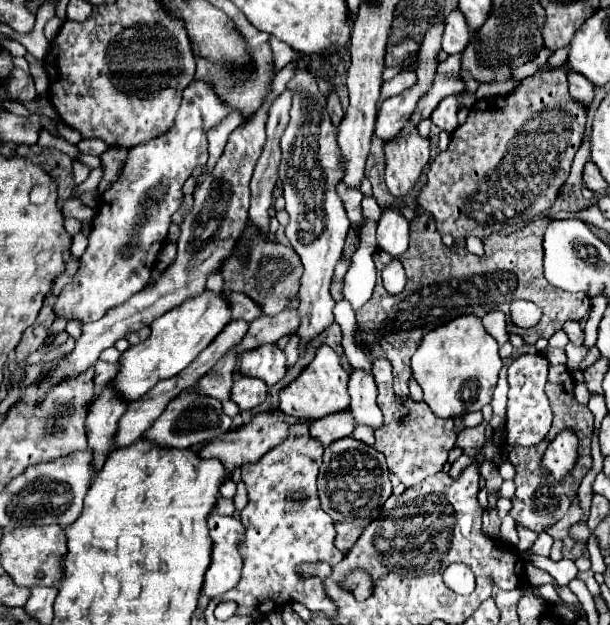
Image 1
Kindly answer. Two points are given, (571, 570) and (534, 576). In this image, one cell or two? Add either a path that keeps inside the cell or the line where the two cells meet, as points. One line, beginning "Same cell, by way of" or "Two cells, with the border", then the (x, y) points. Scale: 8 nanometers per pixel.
Two cells, with the border (527, 561), (553, 575), (555, 584)

